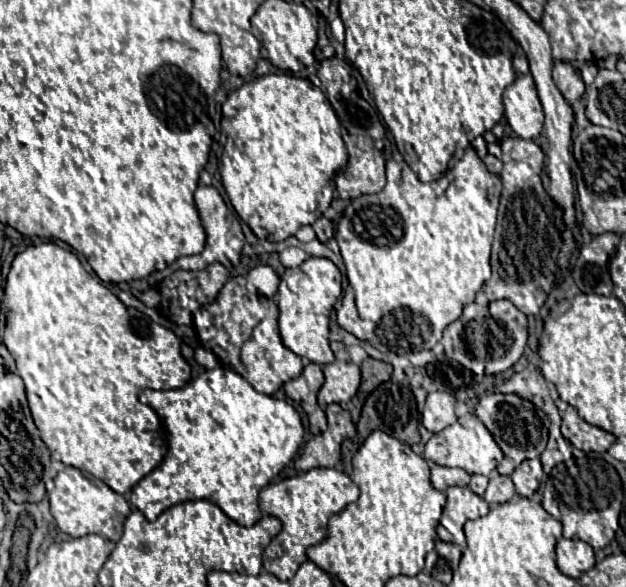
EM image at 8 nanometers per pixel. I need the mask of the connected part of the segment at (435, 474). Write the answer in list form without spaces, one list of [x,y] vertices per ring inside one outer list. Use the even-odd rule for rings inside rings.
[[[432,462],[430,470],[432,470],[432,486],[440,492],[446,492],[446,488],[450,486],[468,486],[470,482],[470,474],[464,472],[462,468],[446,468]]]

